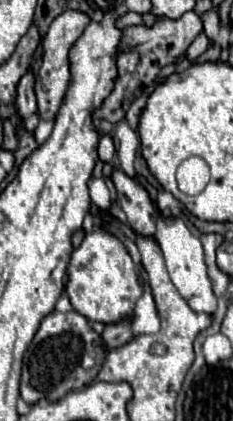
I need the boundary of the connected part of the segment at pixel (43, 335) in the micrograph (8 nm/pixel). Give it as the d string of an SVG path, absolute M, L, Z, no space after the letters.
M51 311L39 331L35 333L25 359L23 359L23 377L21 377L21 397L23 401L39 401L47 397L49 401L57 401L63 393L71 389L81 389L83 385L91 383L107 355L107 345L99 333L95 333L89 321L77 311Z

